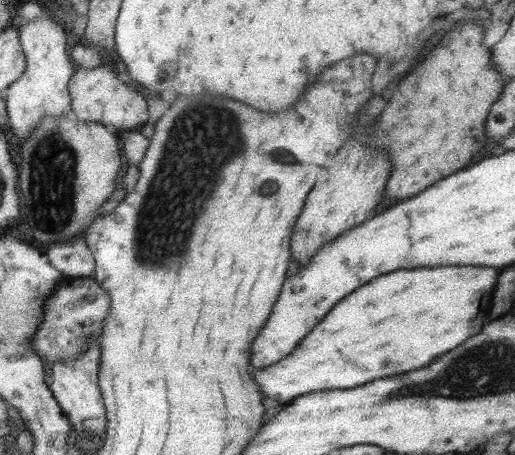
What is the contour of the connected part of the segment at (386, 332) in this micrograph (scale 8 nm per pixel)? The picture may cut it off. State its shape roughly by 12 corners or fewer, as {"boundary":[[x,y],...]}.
{"boundary":[[416,267],[338,301],[265,401],[428,365],[480,331],[494,267]]}

